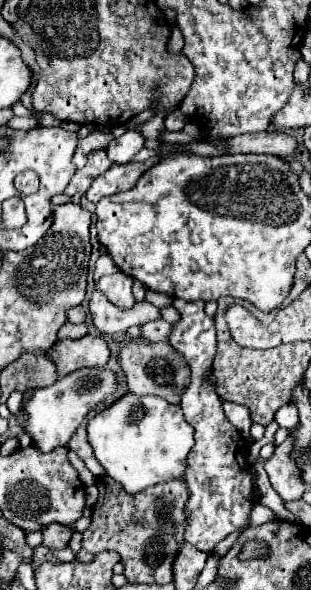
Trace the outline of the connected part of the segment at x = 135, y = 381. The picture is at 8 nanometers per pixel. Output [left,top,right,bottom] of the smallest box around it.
[119,340,189,404]

